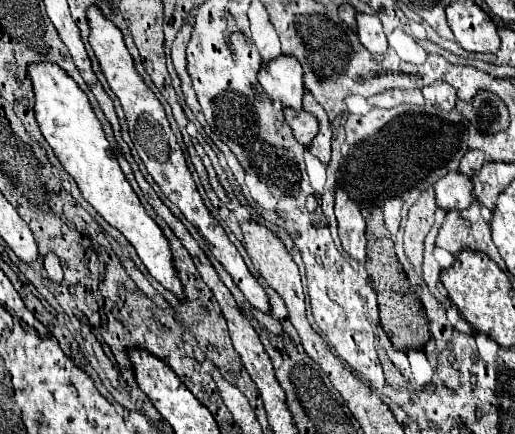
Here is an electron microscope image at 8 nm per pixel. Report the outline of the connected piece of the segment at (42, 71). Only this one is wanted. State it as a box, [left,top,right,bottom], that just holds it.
[27,61,183,299]

